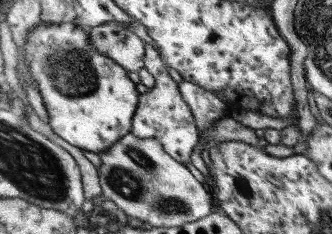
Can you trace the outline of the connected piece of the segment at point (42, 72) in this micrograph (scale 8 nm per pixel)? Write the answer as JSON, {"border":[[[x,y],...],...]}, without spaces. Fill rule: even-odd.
{"border":[[[70,19],[53,24],[39,21],[27,31],[23,43],[23,62],[46,108],[48,125],[71,146],[98,155],[129,132],[139,93],[123,67],[94,49],[86,29],[73,24]]]}

